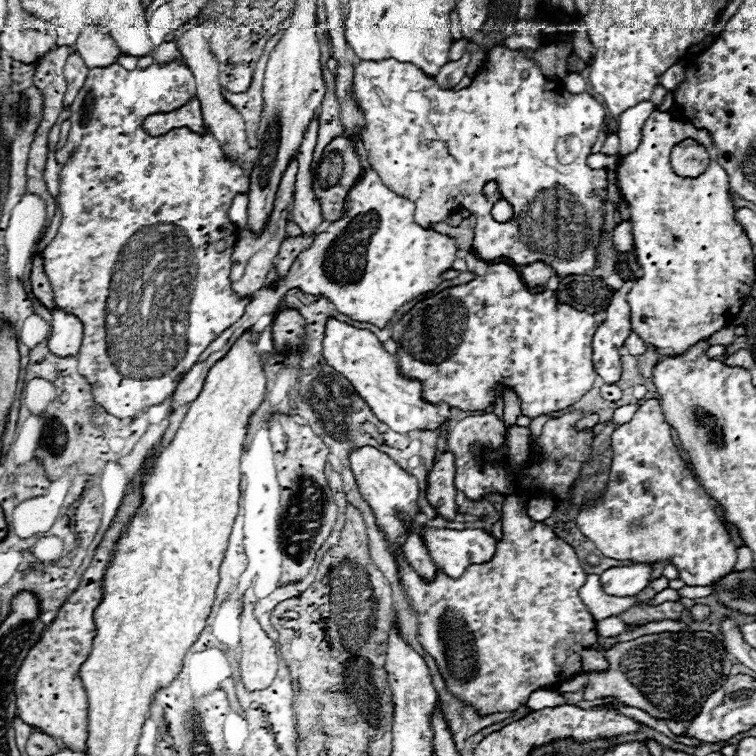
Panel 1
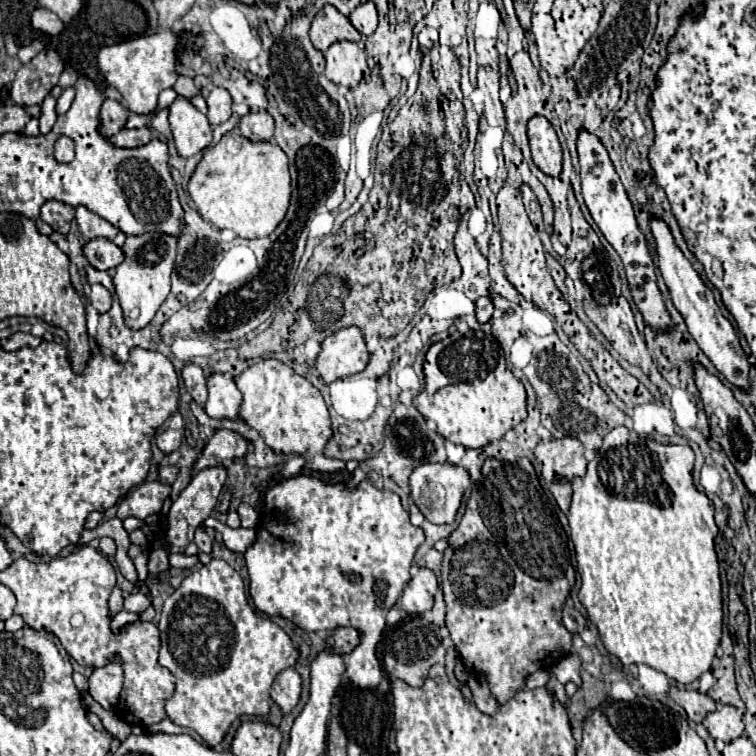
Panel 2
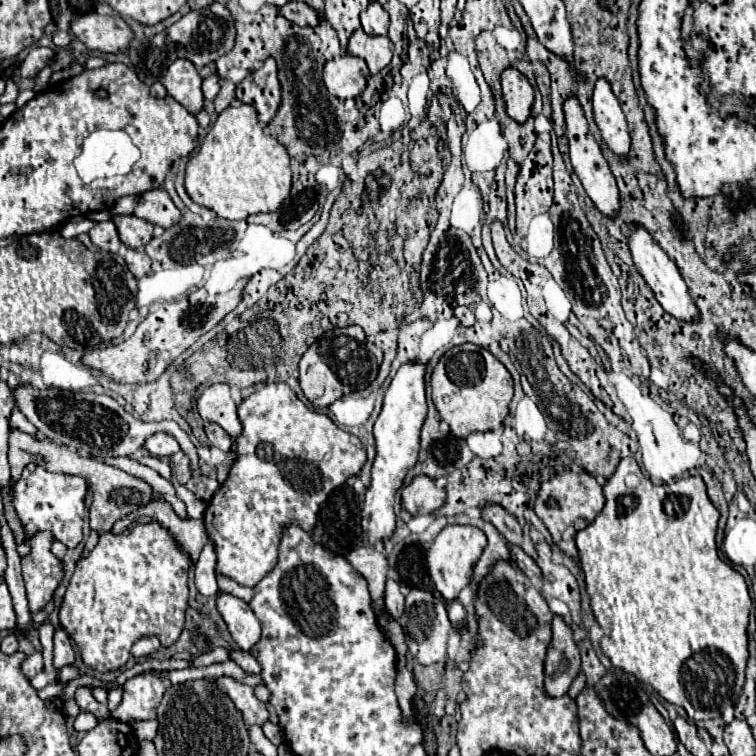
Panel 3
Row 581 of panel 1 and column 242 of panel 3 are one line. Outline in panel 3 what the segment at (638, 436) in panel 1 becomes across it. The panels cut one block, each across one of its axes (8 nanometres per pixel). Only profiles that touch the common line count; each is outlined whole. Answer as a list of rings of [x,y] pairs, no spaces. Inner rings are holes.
[[[218,676],[218,678],[212,678],[216,680],[216,686],[220,688],[220,692],[224,692],[224,696],[228,696],[236,710],[240,710],[246,726],[252,726],[252,724],[258,724],[262,726],[266,720],[268,720],[268,710],[266,710],[266,704],[262,704],[256,694],[254,694],[254,688],[230,678],[230,676]]]

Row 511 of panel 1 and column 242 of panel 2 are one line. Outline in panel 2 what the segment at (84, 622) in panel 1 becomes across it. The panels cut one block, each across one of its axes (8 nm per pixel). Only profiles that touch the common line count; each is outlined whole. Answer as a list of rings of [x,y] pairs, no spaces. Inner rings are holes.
[[[266,110],[250,112],[240,120],[238,128],[240,128],[240,134],[250,142],[266,142],[274,134],[274,120]]]

